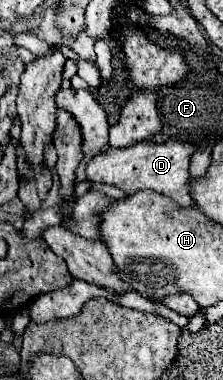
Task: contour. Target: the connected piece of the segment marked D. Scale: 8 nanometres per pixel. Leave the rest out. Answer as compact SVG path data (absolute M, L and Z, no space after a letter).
M170 139L160 145L150 143L136 143L126 149L108 149L106 153L98 153L86 165L86 175L94 183L108 183L120 187L126 195L134 195L142 189L152 189L176 201L180 207L192 207L194 201L190 197L190 173L188 165L192 155L202 145L190 143L184 139Z

